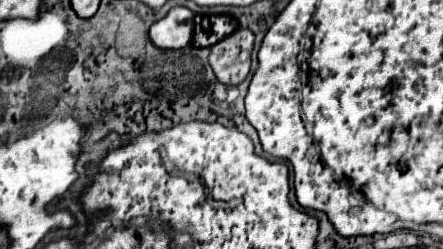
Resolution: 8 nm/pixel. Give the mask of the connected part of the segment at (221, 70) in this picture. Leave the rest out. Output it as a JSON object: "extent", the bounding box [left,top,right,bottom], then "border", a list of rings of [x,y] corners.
{"extent":[209,30,253,86],"border":[[[235,30],[229,38],[211,46],[209,64],[221,84],[237,86],[245,80],[251,68],[251,50],[253,50],[253,32]]]}

